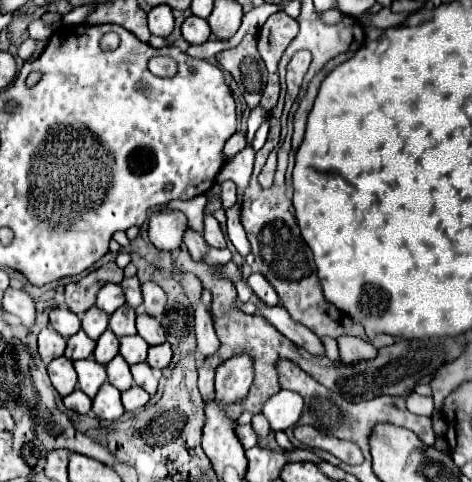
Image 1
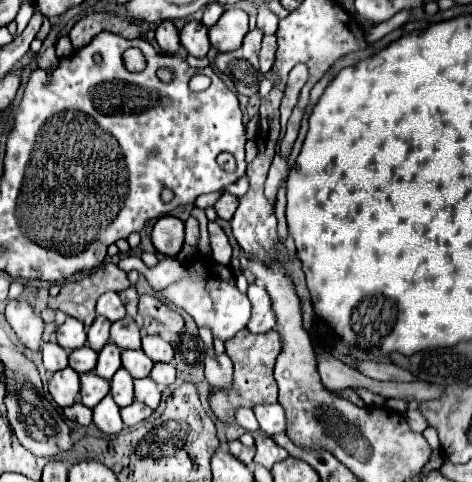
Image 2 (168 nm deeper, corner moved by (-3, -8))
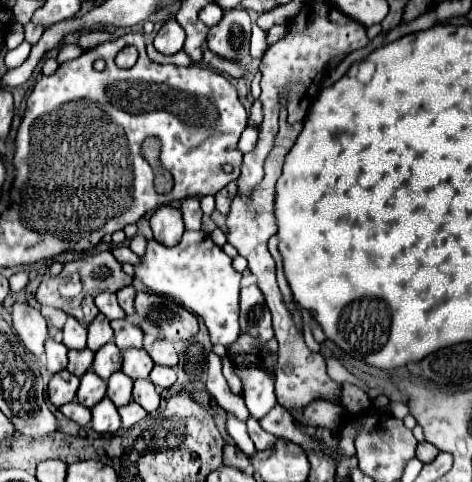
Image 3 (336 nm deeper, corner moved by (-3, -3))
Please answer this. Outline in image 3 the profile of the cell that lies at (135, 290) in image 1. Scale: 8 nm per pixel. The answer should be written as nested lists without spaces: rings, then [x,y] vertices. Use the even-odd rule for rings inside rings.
[[[127,285],[127,287],[123,287],[123,289],[119,289],[119,291],[117,291],[119,305],[123,307],[123,311],[125,311],[127,315],[133,315],[133,313],[135,313],[135,305],[133,305],[135,295],[137,295],[137,291],[135,291],[135,287],[133,287],[133,285]]]

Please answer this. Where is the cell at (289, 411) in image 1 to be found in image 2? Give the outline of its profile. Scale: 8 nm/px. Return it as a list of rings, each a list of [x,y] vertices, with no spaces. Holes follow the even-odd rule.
[[[257,404],[253,414],[261,426],[261,432],[273,436],[277,432],[285,432],[285,412],[279,404]]]

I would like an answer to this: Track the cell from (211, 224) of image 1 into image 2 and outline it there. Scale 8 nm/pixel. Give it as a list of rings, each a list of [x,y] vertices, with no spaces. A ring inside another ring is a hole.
[[[209,222],[208,231],[211,234],[211,250],[213,250],[211,256],[221,264],[229,264],[231,262],[231,244],[229,244],[225,232],[221,230],[221,226],[217,222]]]

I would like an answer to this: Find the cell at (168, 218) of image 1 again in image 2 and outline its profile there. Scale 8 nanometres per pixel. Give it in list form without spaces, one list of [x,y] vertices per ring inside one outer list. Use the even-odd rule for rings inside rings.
[[[161,216],[151,232],[153,246],[165,256],[177,256],[183,248],[183,222],[175,216]]]

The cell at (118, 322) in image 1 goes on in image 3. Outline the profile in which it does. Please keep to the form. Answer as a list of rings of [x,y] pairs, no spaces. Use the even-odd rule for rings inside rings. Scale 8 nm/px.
[[[127,319],[111,321],[111,327],[115,331],[115,345],[121,351],[125,351],[129,347],[141,347],[141,343],[143,343],[143,331],[141,331],[141,327],[129,323]]]

